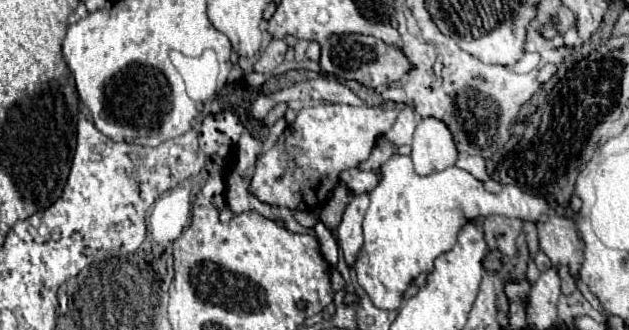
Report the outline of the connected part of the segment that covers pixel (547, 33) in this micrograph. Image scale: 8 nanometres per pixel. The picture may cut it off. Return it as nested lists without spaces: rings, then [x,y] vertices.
[[[549,16],[549,22],[539,28],[539,34],[547,40],[555,40],[559,36],[559,20],[557,16]]]

